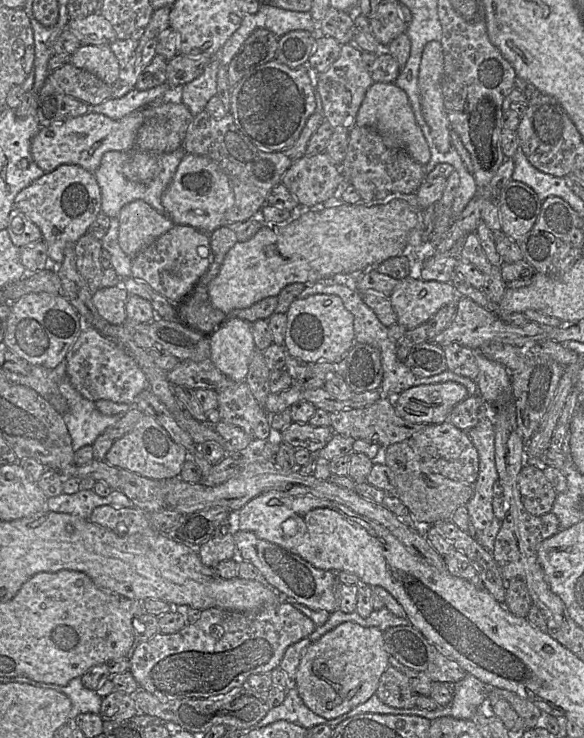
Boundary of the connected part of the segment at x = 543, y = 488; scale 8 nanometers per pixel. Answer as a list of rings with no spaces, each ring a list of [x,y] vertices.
[[[526,463],[519,474],[519,485],[525,509],[533,515],[551,512],[557,491],[540,464]]]

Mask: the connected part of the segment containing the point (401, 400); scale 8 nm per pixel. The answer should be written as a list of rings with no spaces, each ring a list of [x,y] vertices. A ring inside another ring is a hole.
[[[447,381],[411,387],[393,400],[398,415],[407,421],[441,424],[447,421],[452,409],[467,396],[464,385]]]

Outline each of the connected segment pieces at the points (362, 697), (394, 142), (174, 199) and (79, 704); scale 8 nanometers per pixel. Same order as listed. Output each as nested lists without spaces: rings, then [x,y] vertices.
[[[346,622],[325,634],[302,657],[295,688],[304,704],[318,716],[334,720],[376,695],[380,678],[390,666],[384,631]]]
[[[374,82],[367,90],[356,116],[356,126],[374,128],[388,147],[406,151],[414,160],[426,165],[431,152],[423,132],[416,122],[408,95],[395,83]]]
[[[186,154],[164,190],[161,202],[175,225],[211,234],[226,225],[225,214],[233,207],[235,197],[227,174],[216,162],[204,156]]]
[[[80,677],[72,679],[65,686],[43,682],[37,682],[37,684],[33,684],[33,686],[54,690],[66,695],[71,700],[69,722],[73,722],[80,714],[100,714],[102,698],[96,691],[85,688]]]

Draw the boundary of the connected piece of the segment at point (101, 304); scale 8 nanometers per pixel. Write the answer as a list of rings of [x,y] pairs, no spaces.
[[[123,286],[99,288],[91,293],[92,303],[99,315],[112,325],[122,325],[126,320],[126,302],[129,294]]]

